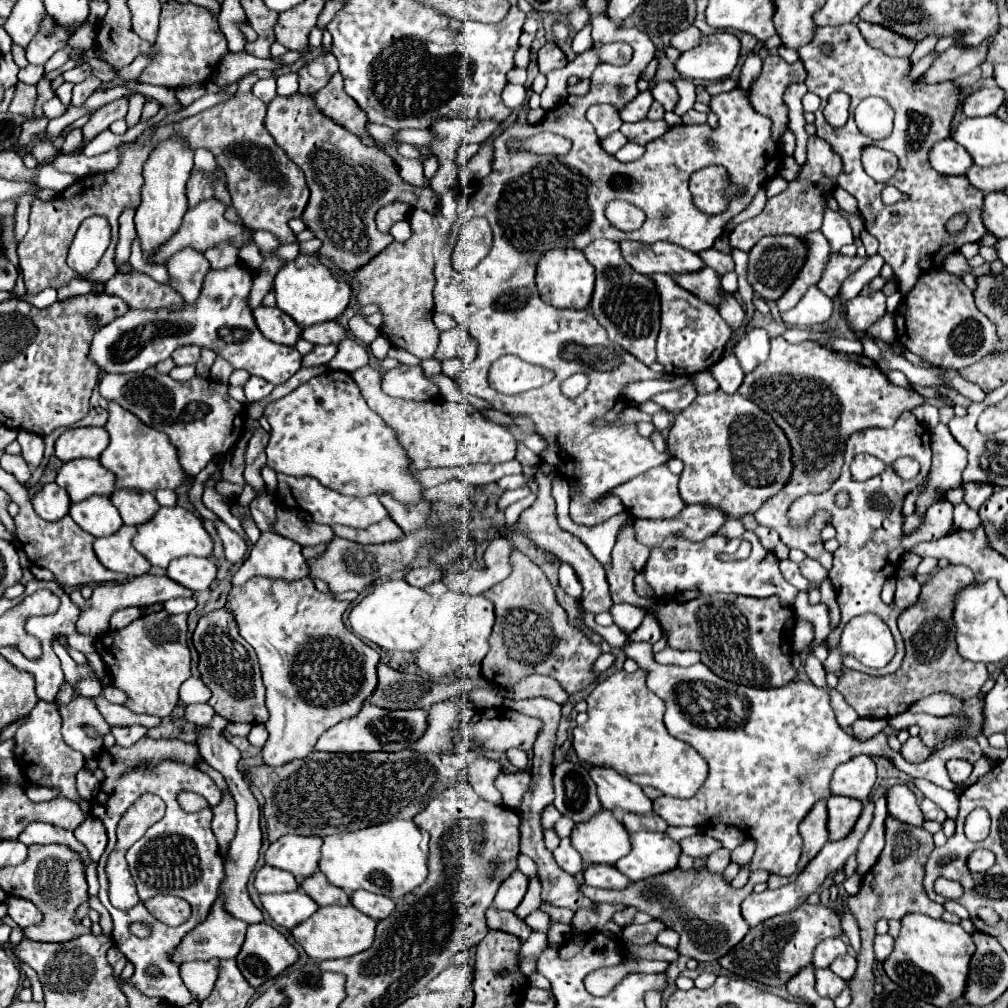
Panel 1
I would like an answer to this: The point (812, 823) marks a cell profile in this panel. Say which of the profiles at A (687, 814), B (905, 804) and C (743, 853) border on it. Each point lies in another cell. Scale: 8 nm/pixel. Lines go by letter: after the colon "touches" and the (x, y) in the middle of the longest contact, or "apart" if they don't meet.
A: touches (800, 835)
B: apart
C: apart

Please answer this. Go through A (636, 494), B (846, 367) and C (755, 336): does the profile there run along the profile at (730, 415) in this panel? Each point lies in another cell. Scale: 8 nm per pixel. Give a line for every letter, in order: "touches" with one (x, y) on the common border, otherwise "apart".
A: touches (679, 492)
B: touches (783, 433)
C: apart

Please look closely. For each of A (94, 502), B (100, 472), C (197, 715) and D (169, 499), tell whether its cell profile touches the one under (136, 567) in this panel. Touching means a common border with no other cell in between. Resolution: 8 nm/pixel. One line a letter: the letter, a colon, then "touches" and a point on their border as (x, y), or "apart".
A: touches (109, 535)
B: apart
C: apart
D: apart

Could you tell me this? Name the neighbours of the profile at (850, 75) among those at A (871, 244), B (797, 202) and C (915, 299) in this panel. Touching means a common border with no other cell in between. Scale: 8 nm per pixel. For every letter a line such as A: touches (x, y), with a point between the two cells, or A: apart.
A: touches (873, 237)
B: touches (835, 153)
C: touches (920, 275)

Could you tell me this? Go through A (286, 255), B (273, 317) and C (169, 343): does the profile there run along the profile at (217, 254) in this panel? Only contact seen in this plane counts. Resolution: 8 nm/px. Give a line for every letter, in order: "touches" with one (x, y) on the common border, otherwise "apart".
A: apart
B: apart
C: touches (223, 269)

